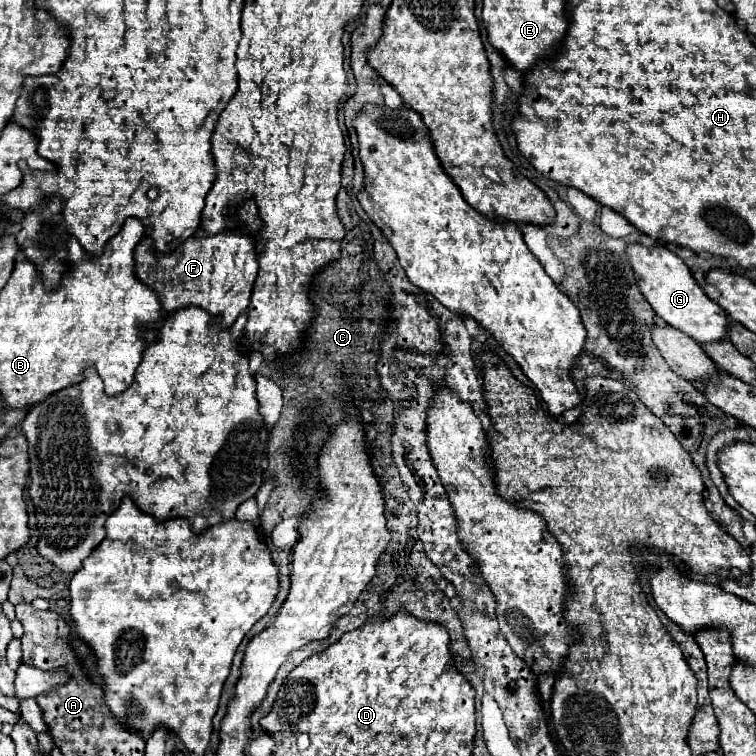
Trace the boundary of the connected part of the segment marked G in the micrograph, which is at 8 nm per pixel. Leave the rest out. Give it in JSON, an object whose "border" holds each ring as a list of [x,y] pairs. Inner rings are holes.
{"border":[[[630,243],[626,247],[626,255],[638,277],[636,283],[640,293],[650,303],[654,313],[660,315],[668,325],[680,329],[698,343],[712,343],[726,337],[728,321],[724,309],[706,297],[706,293],[694,281],[690,269],[680,257],[670,253],[664,245],[646,247],[642,243]]]}

